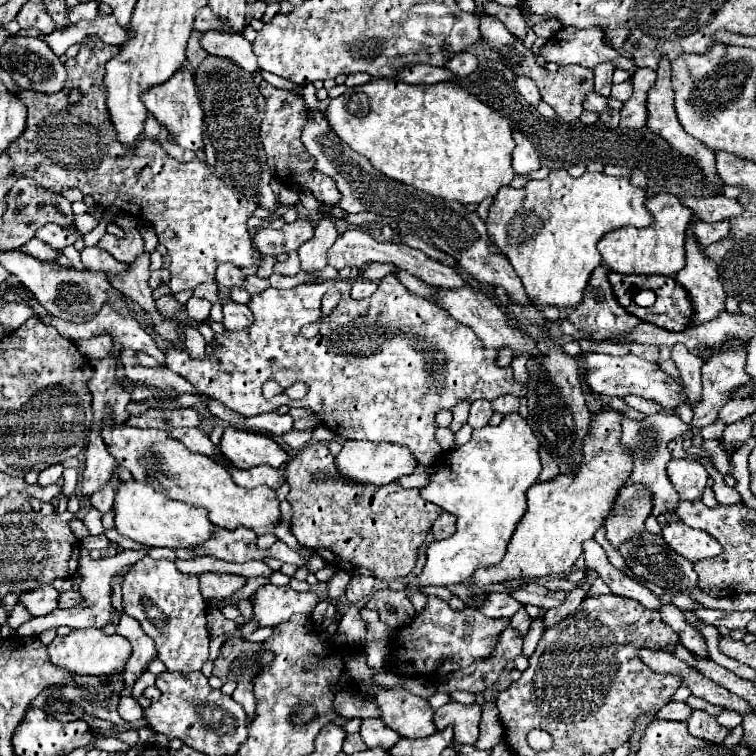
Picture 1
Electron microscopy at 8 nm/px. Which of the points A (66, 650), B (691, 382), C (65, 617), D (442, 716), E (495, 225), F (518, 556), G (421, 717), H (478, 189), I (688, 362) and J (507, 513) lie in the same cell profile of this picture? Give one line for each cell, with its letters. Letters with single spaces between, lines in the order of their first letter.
A
B I
C
D
E
F
G
H
J

